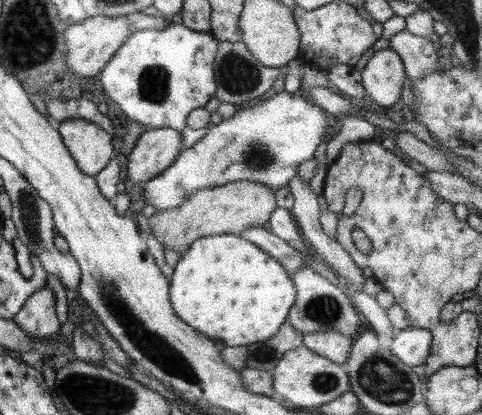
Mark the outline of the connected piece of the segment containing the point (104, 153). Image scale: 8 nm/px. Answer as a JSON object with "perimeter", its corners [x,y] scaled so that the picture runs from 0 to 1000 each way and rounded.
{"perimeter":[[[147,284],[114,301],[158,400],[178,424],[197,427],[239,373],[234,328],[199,299],[168,284]]]}

